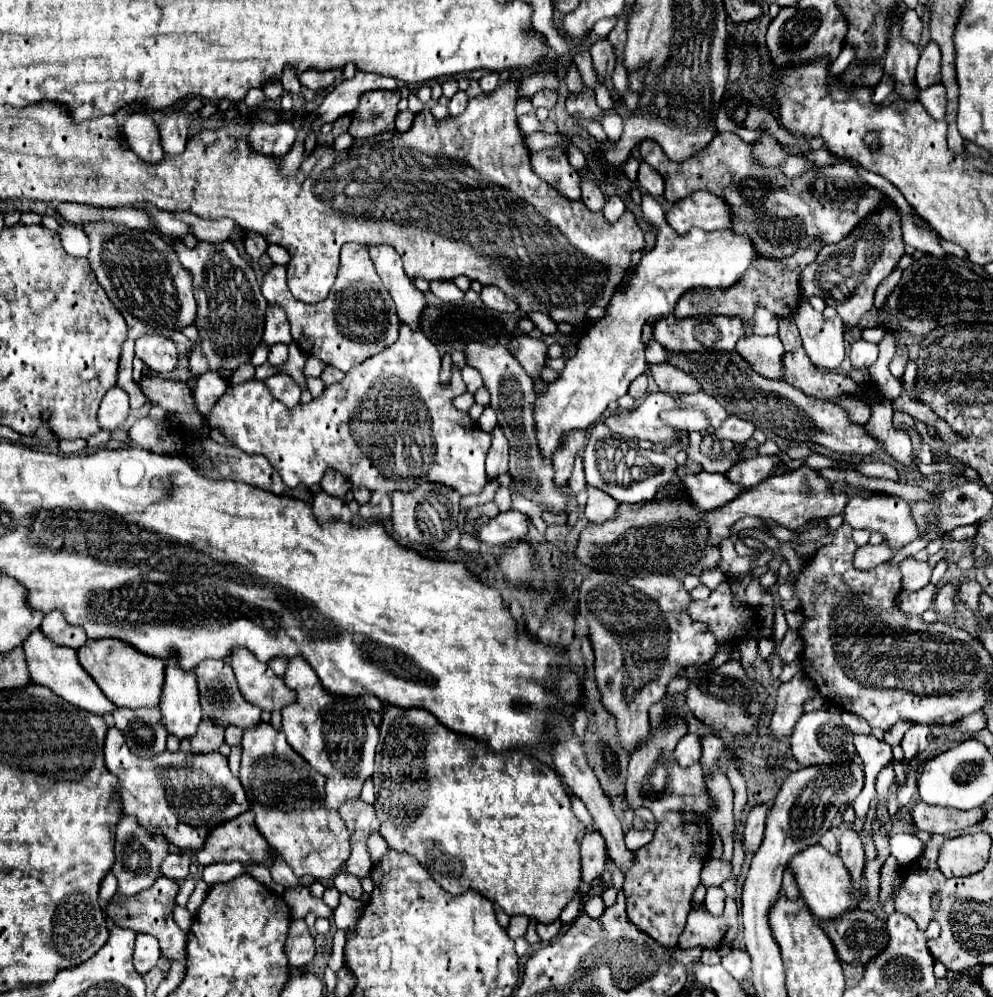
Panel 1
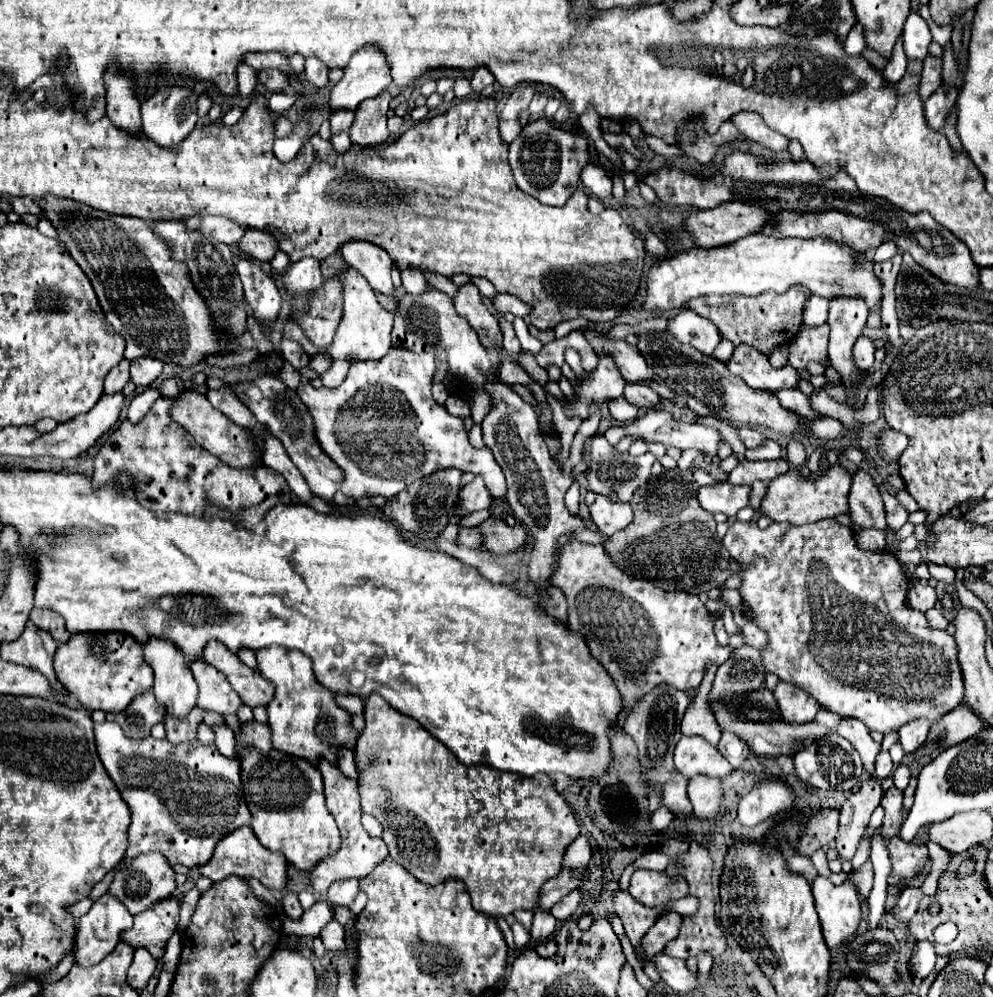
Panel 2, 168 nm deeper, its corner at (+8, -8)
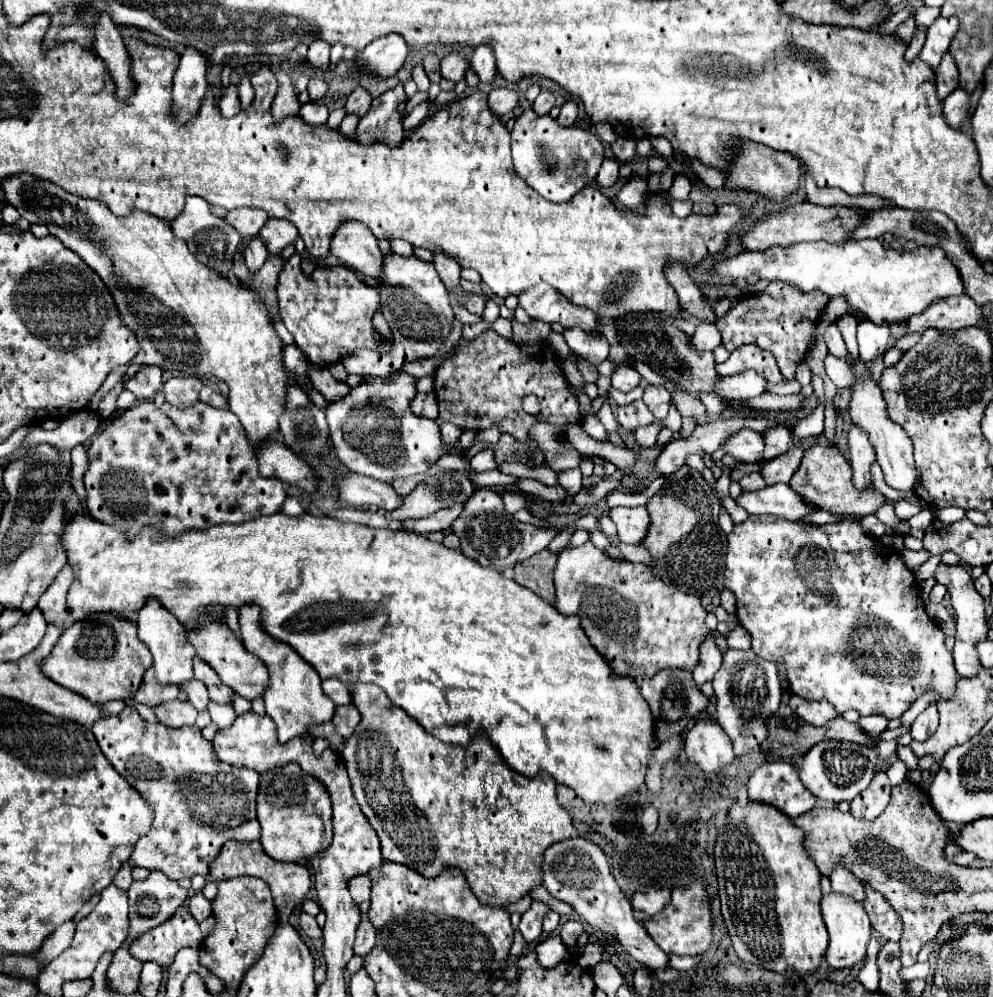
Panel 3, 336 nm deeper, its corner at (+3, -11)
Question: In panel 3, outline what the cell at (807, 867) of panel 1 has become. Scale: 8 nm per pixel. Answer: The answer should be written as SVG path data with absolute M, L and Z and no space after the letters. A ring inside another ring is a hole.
M830 891L822 897L822 917L830 935L830 945L826 951L828 965L832 969L844 969L844 967L854 967L856 963L862 963L866 957L866 943L872 933L868 913L864 911L862 903L854 903L850 895L838 895Z

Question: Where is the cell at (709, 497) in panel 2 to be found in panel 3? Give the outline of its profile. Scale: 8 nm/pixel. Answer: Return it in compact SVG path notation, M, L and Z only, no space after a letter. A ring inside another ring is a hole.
M776 483L752 493L746 491L734 501L750 515L778 515L788 521L798 521L812 511L812 507L806 505L786 483Z

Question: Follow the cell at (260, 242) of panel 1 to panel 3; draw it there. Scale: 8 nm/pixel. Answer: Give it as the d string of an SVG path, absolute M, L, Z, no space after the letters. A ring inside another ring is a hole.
M268 219L258 237L266 243L266 249L270 255L280 255L288 245L292 245L298 239L298 229L284 219Z

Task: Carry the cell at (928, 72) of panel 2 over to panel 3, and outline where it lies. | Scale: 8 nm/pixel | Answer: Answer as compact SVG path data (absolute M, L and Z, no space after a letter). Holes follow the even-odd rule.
M950 53L942 57L942 63L938 69L934 69L934 73L936 73L936 95L938 99L946 99L958 87L958 69Z

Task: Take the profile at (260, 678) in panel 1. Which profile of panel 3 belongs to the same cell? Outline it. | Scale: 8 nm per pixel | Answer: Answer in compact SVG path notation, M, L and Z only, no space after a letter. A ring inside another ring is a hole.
M210 621L198 633L188 631L188 639L190 639L192 647L196 649L196 655L200 659L204 659L218 673L222 683L228 685L230 689L234 689L234 693L238 693L240 697L244 697L248 701L254 701L266 693L270 679L268 679L268 671L266 671L264 663L260 659L254 659L254 655L246 651L246 647L234 637L234 633L228 629L228 625Z

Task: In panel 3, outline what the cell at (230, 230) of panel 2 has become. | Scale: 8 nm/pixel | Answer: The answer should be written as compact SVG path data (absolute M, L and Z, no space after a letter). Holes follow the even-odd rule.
M234 209L234 211L228 211L224 219L240 233L242 239L252 239L258 235L268 215L260 209Z

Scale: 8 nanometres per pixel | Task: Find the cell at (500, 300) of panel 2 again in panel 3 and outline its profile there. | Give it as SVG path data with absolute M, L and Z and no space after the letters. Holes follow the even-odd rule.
M548 283L534 285L518 295L518 307L522 307L532 319L544 323L560 323L564 329L582 327L588 335L600 337L598 317L584 307L572 305L564 295L552 289Z

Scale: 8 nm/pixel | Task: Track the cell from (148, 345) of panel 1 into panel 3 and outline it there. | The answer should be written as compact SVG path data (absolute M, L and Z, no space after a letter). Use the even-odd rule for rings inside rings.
M142 367L126 385L128 391L132 391L136 397L146 399L146 397L154 397L160 387L162 387L162 369L160 367Z

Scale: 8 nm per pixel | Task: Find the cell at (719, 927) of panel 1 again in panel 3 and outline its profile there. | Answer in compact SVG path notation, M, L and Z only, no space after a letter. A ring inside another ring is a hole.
M692 879L686 887L674 889L672 901L664 907L662 913L646 921L644 927L654 939L654 943L668 955L706 953L712 945L712 911L710 911L710 897L706 893L706 883L702 879Z

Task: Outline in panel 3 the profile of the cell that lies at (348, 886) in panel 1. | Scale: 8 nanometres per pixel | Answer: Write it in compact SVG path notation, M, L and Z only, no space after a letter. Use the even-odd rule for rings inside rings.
M358 875L358 877L352 877L348 881L348 891L352 895L352 899L356 903L362 903L362 901L368 901L370 899L370 877L368 875Z

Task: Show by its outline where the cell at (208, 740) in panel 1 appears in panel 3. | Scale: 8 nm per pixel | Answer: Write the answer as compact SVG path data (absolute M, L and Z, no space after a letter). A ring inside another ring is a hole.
M174 699L170 703L162 703L162 705L154 707L154 713L160 719L160 723L174 727L174 729L194 725L196 715L198 715L198 711L188 701L180 701L180 699Z

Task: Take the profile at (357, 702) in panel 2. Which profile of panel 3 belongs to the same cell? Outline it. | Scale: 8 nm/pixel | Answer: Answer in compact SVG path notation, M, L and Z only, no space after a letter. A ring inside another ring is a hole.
M330 679L330 681L324 681L322 687L324 687L326 695L328 695L336 705L348 705L348 703L352 703L350 689L348 689L348 685L344 685L342 681Z

